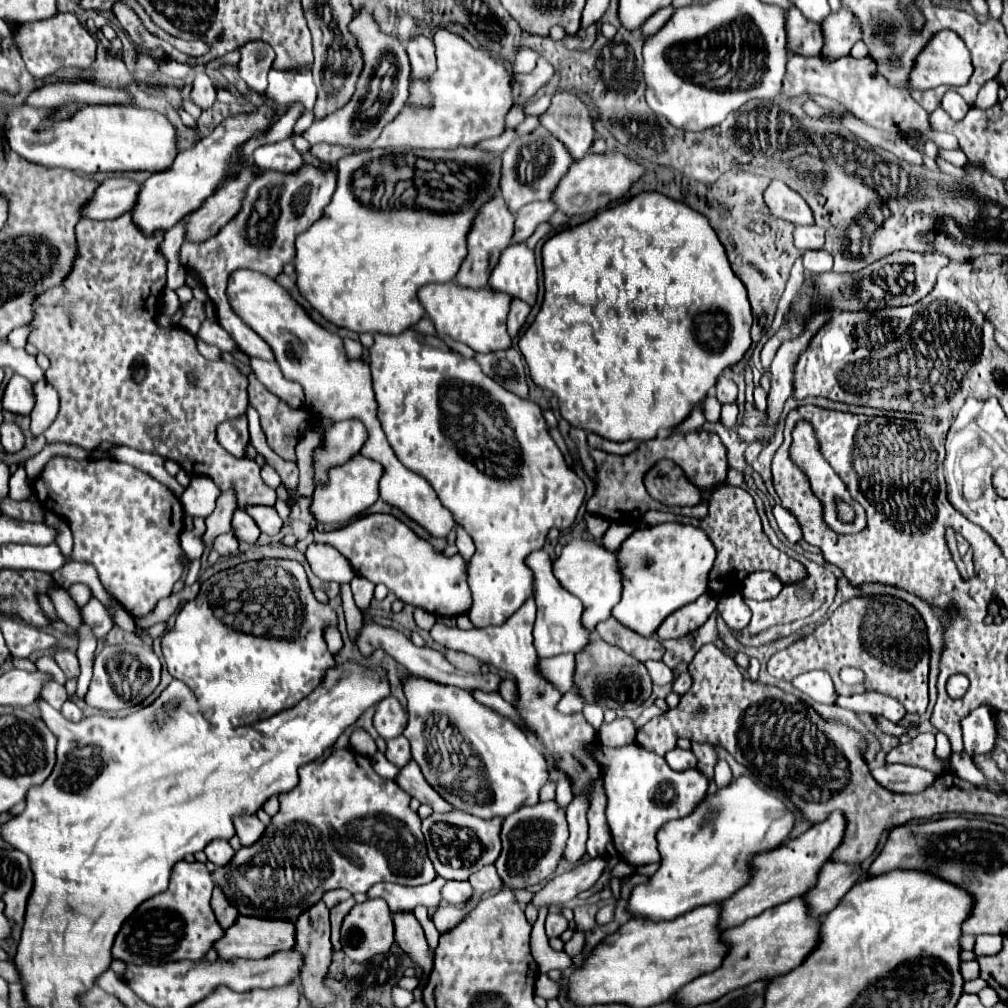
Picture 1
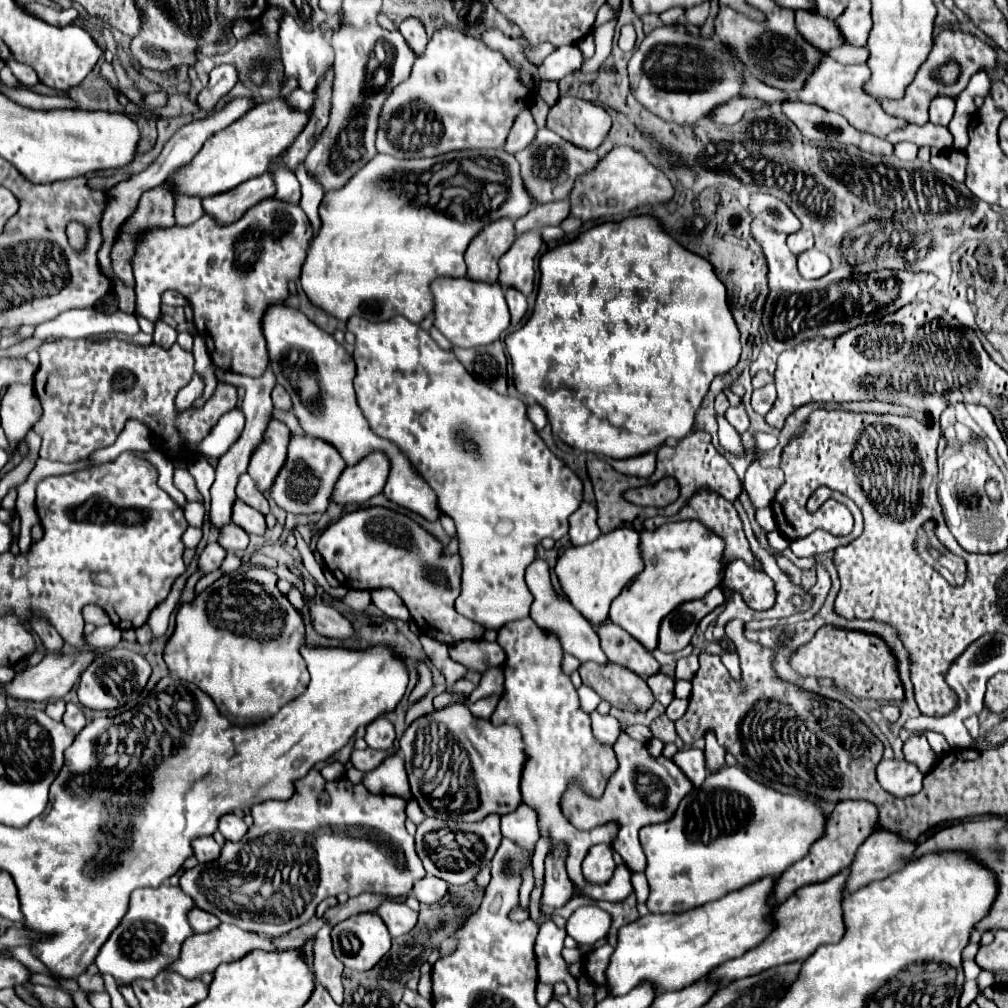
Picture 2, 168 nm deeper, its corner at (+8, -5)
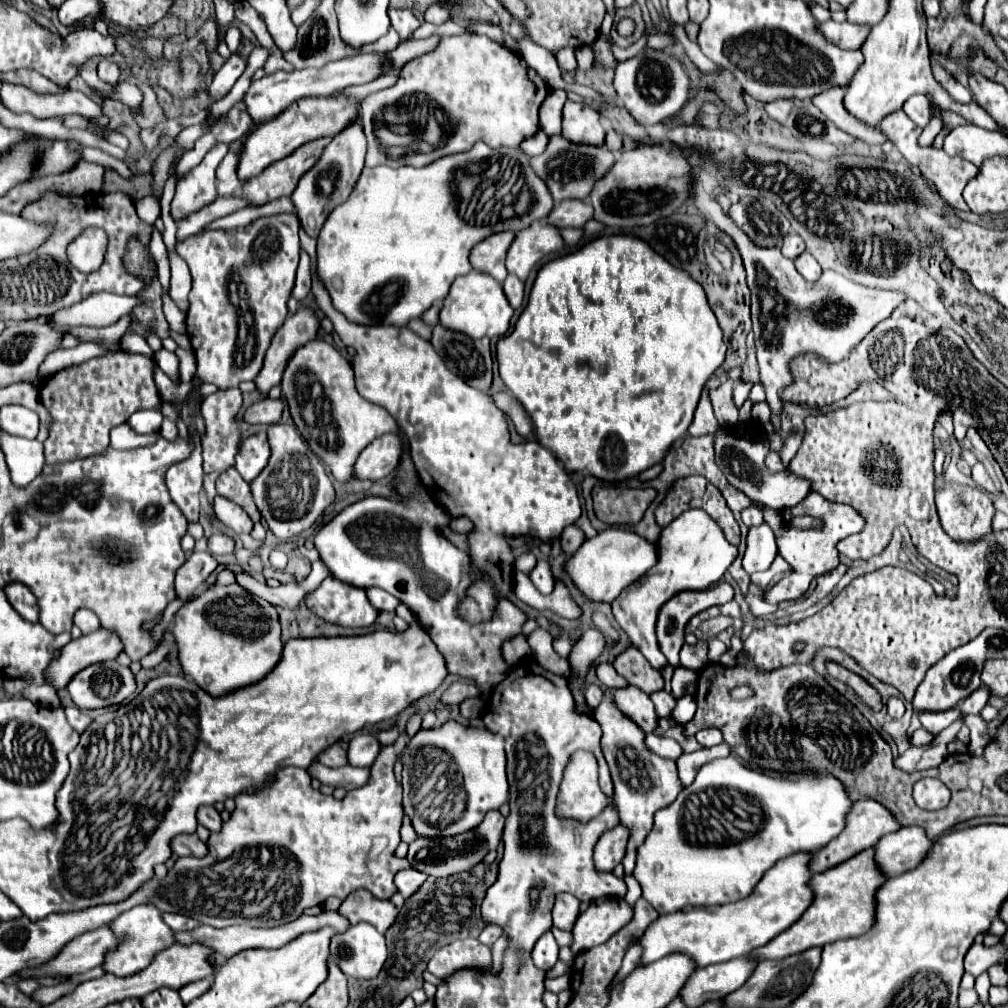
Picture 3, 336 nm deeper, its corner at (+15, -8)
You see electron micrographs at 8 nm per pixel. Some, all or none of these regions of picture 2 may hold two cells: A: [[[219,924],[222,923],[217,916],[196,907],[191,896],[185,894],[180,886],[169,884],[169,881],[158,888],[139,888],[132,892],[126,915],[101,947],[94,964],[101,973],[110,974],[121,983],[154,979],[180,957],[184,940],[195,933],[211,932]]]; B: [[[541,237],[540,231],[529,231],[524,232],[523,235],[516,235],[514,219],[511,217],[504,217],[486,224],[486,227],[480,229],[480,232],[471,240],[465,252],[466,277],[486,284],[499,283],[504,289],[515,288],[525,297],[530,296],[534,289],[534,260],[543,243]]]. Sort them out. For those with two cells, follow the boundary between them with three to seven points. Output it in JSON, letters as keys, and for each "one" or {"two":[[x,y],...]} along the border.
{"A":{"two":[[195,907],[187,913],[187,922],[196,932]]},"B":{"two":[[516,235],[512,244],[497,261],[499,271],[497,275],[498,282]]}}

